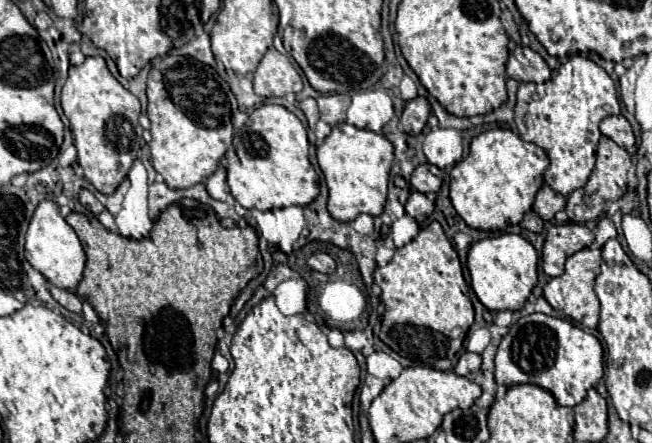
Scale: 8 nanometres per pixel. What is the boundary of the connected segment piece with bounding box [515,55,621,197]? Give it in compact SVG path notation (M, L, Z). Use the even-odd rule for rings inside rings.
M573 55L543 84L519 85L515 105L515 127L523 141L535 143L547 155L551 165L543 173L545 183L563 197L581 189L595 167L595 151L601 137L599 123L609 115L619 115L619 99L613 79L591 59Z

